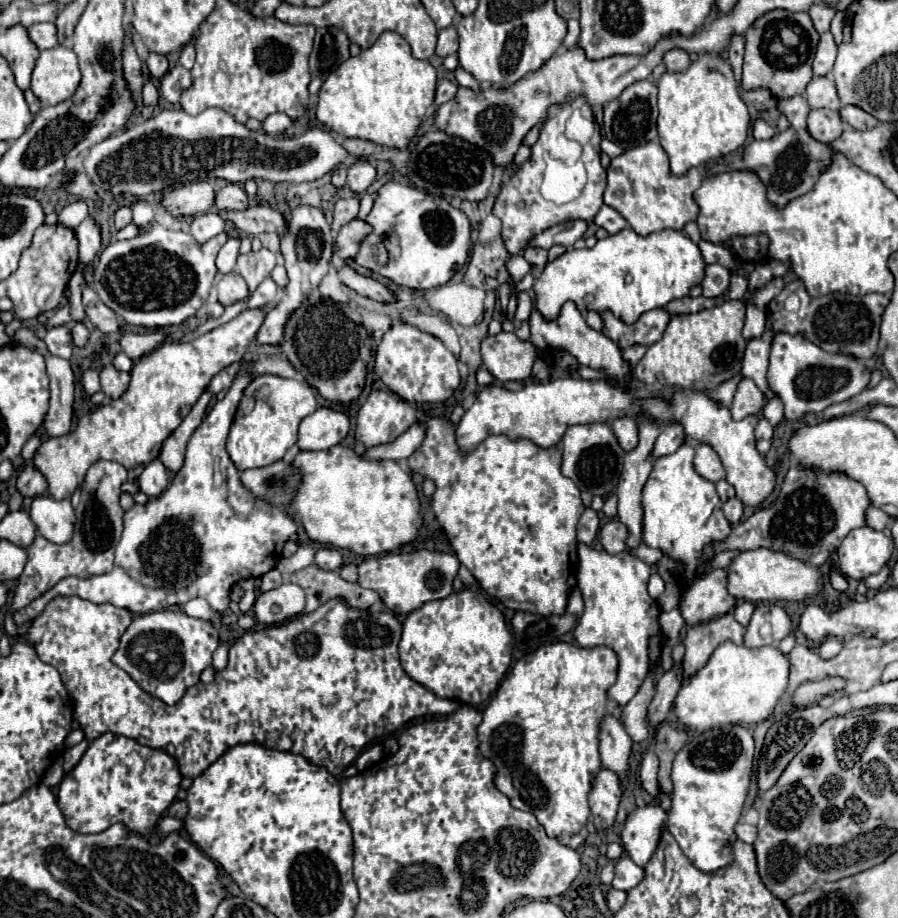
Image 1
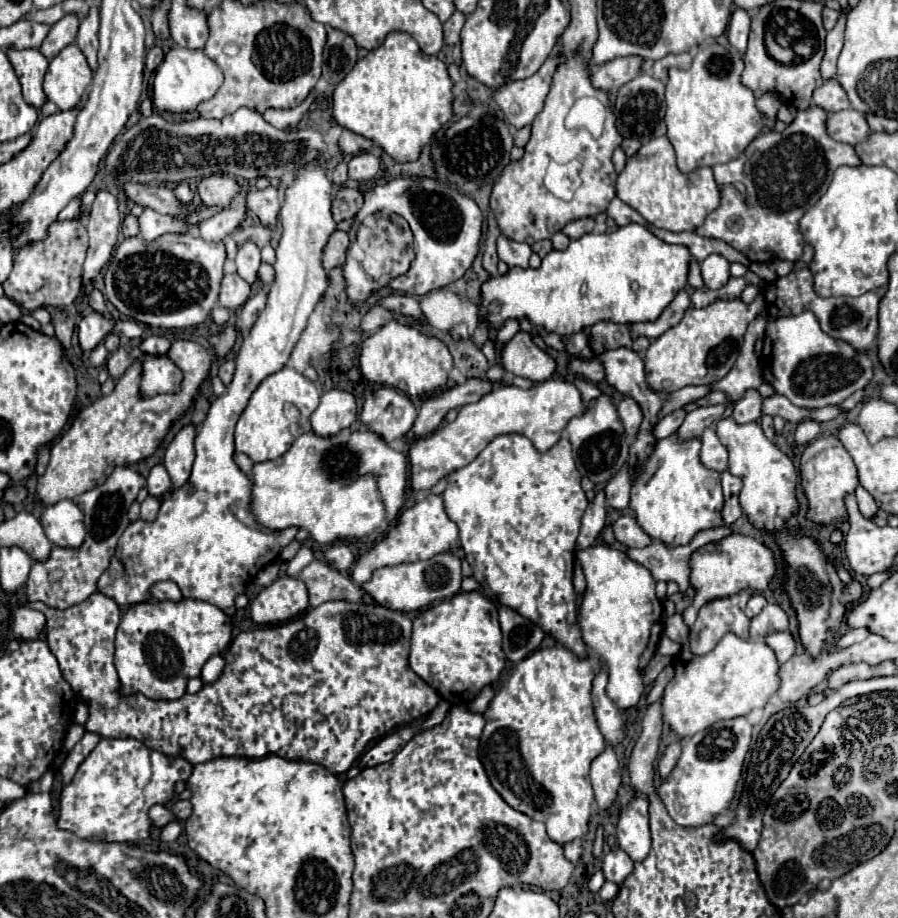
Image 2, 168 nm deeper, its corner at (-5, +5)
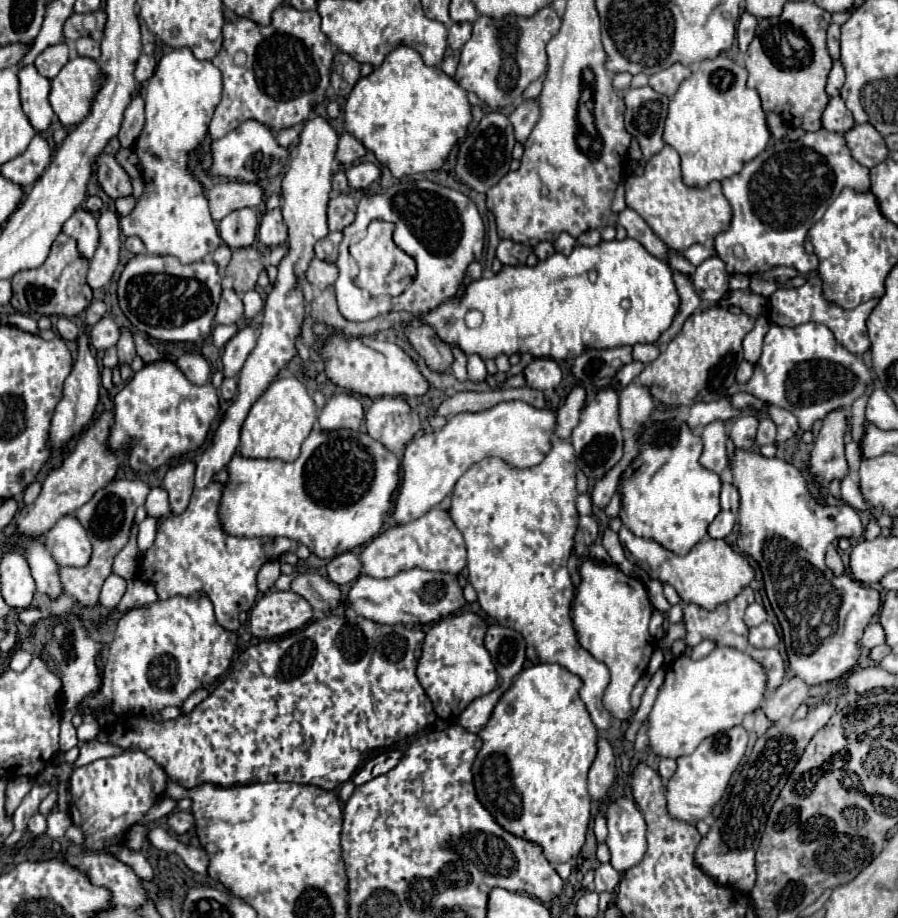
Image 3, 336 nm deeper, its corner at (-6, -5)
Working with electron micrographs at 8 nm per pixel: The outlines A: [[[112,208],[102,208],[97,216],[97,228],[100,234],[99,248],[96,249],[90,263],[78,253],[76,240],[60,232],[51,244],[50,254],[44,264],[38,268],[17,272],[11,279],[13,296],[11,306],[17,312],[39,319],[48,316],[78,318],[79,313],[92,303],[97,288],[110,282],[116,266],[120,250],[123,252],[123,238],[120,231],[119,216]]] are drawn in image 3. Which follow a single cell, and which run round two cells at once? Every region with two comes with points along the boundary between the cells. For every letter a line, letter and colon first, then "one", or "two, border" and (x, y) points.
A: two, border (89, 263), (86, 280), (89, 287), (95, 292)

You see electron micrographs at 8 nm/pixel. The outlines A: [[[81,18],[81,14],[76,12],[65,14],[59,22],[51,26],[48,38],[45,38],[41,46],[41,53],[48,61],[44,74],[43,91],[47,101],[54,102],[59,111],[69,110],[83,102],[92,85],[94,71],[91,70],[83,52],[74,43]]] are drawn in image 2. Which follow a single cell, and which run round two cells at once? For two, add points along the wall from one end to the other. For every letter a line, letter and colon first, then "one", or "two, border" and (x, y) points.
A: two, border (73, 43), (65, 45), (47, 60)

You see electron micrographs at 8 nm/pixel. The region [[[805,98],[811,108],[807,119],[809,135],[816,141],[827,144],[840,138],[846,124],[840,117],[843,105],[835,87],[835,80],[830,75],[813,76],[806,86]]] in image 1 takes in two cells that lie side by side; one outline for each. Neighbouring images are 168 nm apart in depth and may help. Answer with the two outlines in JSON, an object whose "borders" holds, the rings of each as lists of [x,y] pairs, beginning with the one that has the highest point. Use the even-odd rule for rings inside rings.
{"borders":[[[[830,75],[813,76],[812,81],[806,86],[805,98],[811,109],[826,108],[840,112],[843,106],[835,87],[835,80]]],[[[811,109],[807,119],[809,135],[821,143],[830,144],[840,138],[846,128],[840,112],[830,109]]]]}

